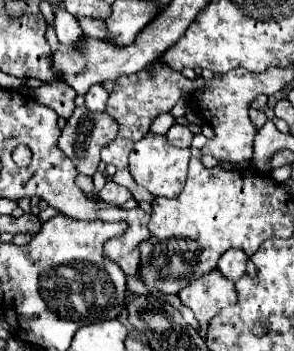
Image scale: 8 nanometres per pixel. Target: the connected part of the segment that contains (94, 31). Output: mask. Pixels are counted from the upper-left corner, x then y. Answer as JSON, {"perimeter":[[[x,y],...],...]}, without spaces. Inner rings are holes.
{"perimeter":[[[79,19],[79,25],[81,25],[83,33],[89,35],[89,37],[103,39],[103,41],[109,39],[109,31],[107,31],[107,25],[103,21],[97,21],[97,19]]]}

